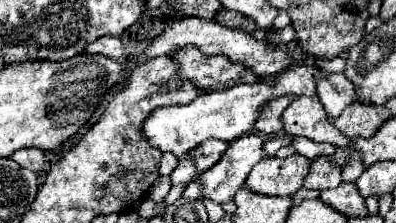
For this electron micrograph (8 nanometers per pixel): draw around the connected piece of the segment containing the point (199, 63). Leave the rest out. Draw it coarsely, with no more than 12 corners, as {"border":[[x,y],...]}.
{"border":[[192,44],[170,58],[202,92],[258,82],[248,66]]}

